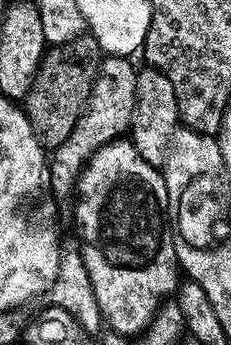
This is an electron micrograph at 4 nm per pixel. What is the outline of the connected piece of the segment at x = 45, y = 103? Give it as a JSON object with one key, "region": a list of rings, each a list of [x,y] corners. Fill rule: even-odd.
{"region":[[[83,33],[76,39],[60,46],[49,46],[40,60],[36,76],[29,87],[28,95],[22,100],[22,106],[28,112],[28,120],[45,148],[53,149],[62,144],[92,95],[92,82],[97,73],[97,64],[92,58],[101,54],[98,41],[90,33]]]}

